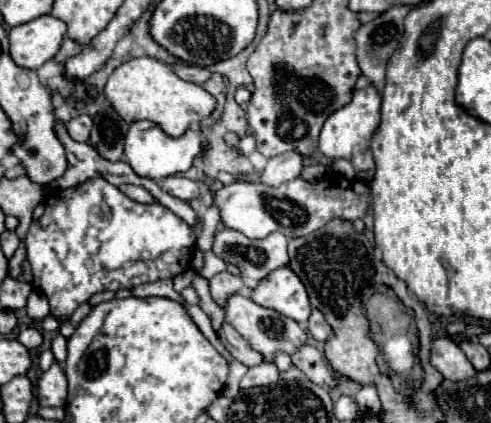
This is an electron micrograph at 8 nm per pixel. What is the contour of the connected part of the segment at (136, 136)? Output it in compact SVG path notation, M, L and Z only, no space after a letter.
M136 121L130 125L124 139L126 161L138 175L150 177L150 179L160 179L160 177L168 177L190 169L192 159L198 155L198 151L200 151L200 131L194 131L194 129L188 129L182 137L172 139L166 133L162 133L162 129L154 123Z

